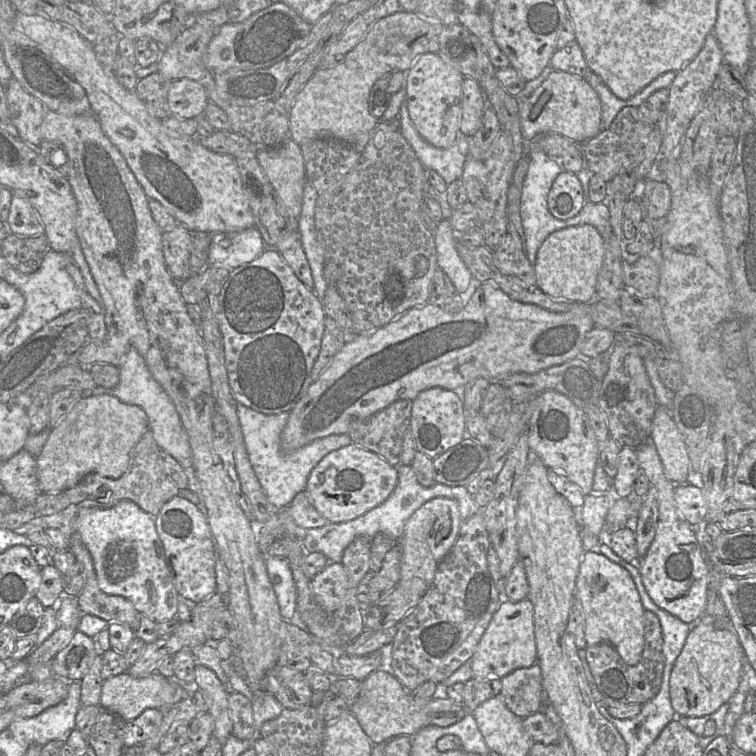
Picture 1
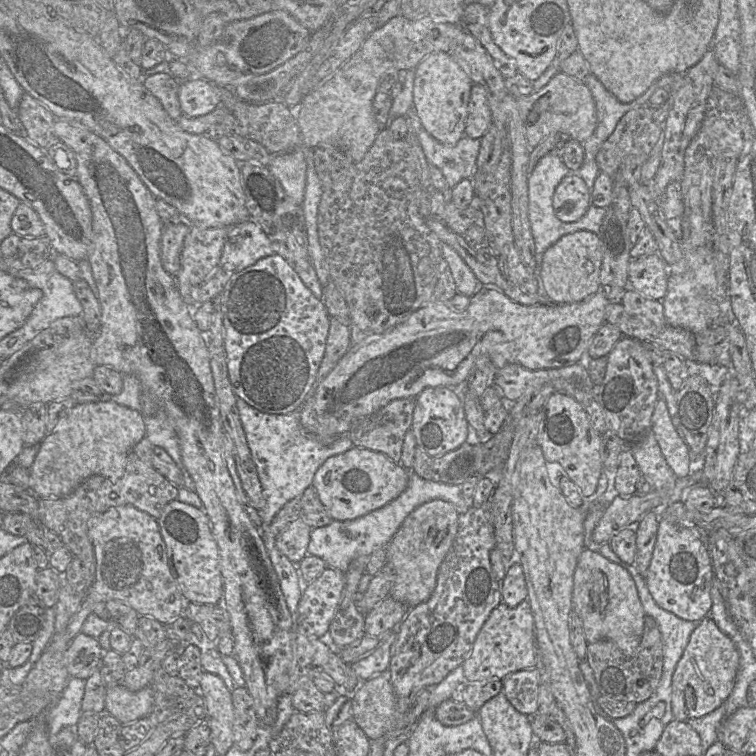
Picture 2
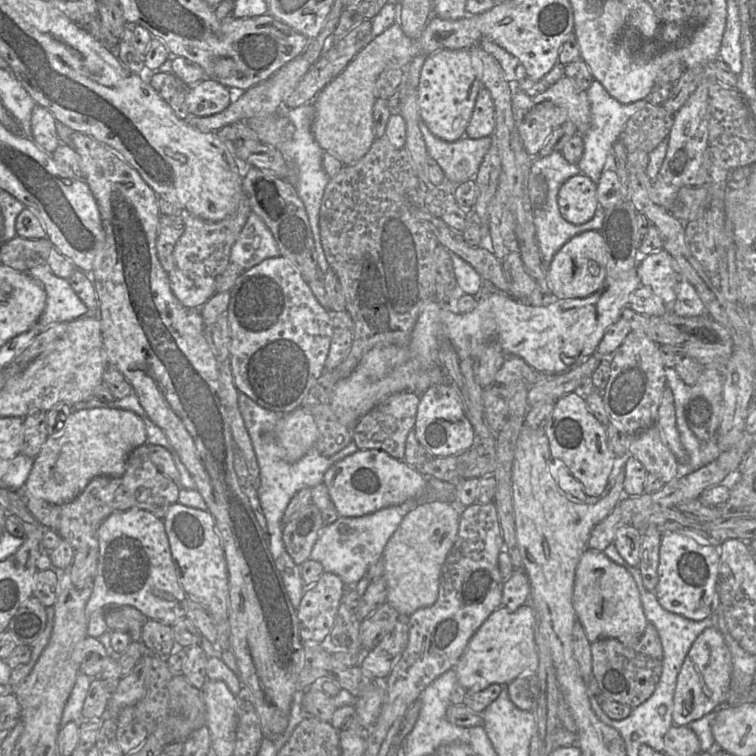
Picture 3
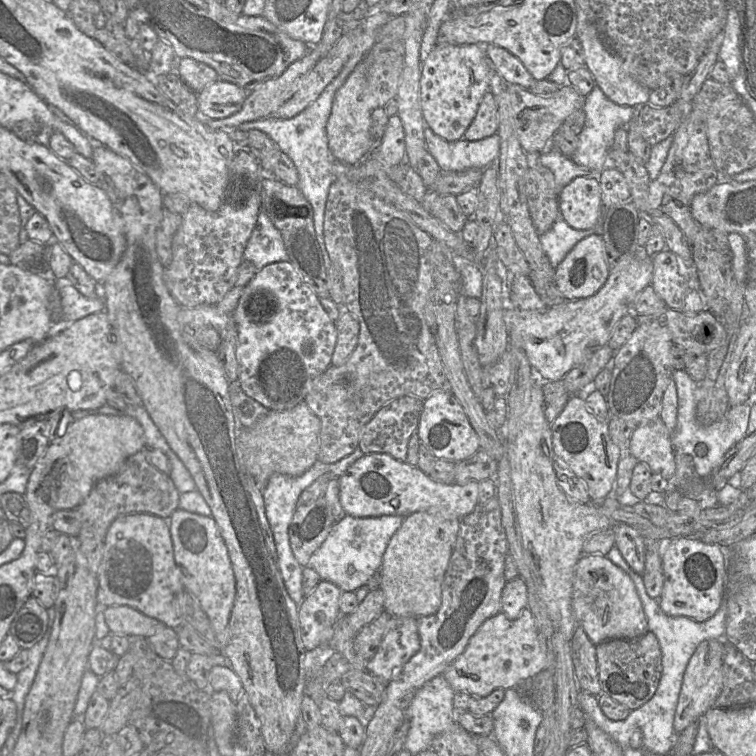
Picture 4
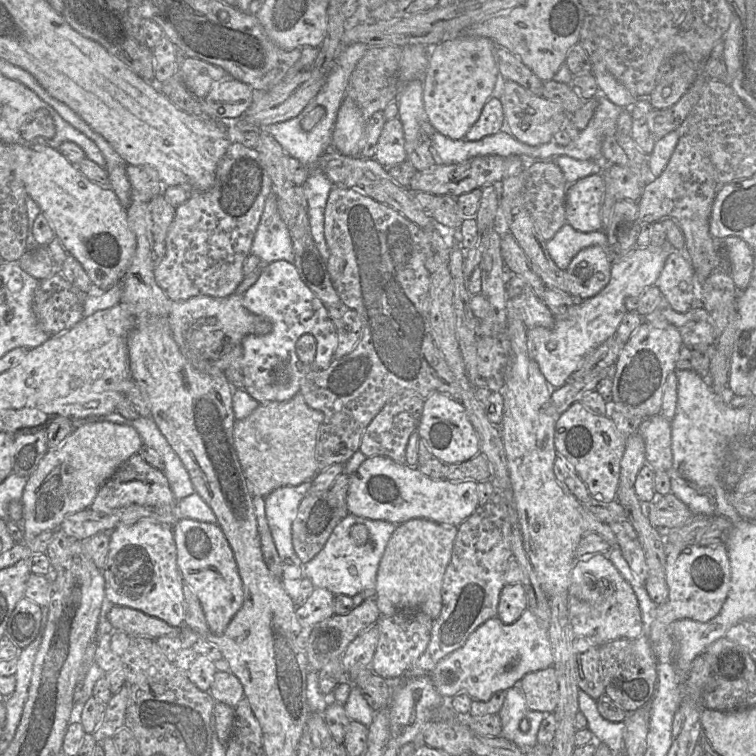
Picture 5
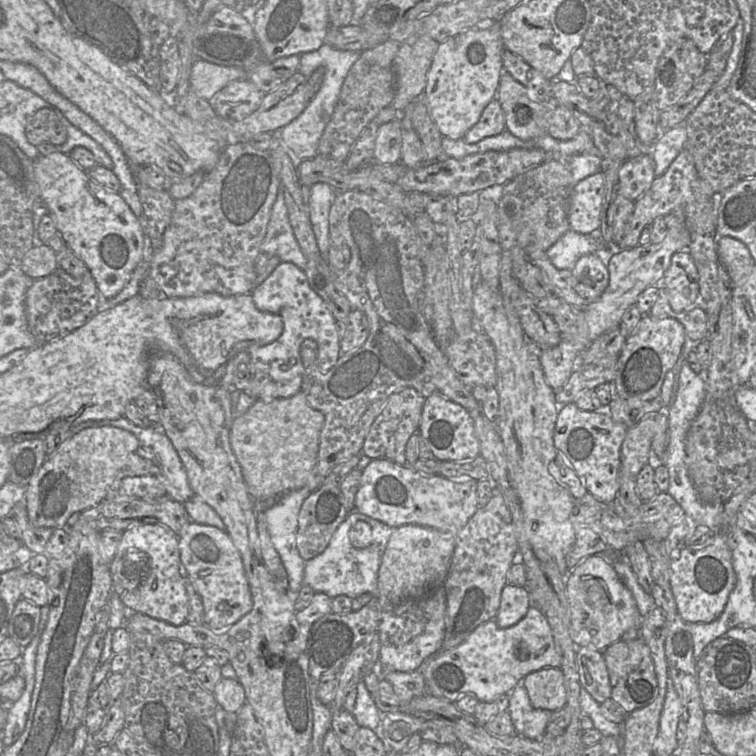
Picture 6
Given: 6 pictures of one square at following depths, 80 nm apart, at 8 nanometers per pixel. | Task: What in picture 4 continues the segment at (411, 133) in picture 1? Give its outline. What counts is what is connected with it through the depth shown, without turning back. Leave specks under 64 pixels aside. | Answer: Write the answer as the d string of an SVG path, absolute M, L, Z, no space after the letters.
M425 125L426 150L438 163L442 172L462 172L476 168L484 170L497 162L500 152L500 138L494 134L478 141L466 139L448 142L437 136Z

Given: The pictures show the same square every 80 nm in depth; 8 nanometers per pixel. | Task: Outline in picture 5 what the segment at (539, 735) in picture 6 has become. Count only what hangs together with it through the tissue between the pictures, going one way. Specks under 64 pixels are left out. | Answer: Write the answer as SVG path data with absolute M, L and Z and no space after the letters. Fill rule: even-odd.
M514 686L505 691L505 699L498 715L501 719L501 737L518 746L533 747L537 742L537 733L542 720L549 713L532 711L528 708L522 691ZM522 719L529 722L528 731L520 729Z

